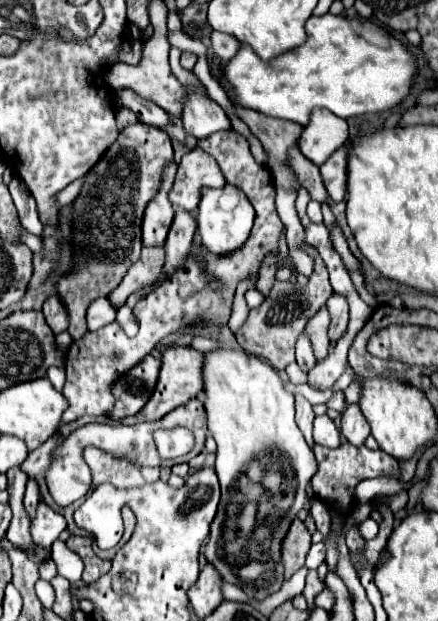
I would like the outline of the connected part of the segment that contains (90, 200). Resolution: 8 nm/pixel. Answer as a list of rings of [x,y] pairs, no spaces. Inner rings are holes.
[[[136,121],[120,131],[118,139],[106,149],[100,161],[84,175],[82,189],[72,203],[74,269],[56,283],[58,297],[70,317],[68,333],[72,339],[88,331],[88,305],[98,297],[106,297],[122,281],[130,265],[140,259],[144,209],[160,191],[162,173],[170,161],[174,161],[174,153],[168,133]],[[82,259],[86,259],[86,263]]]

